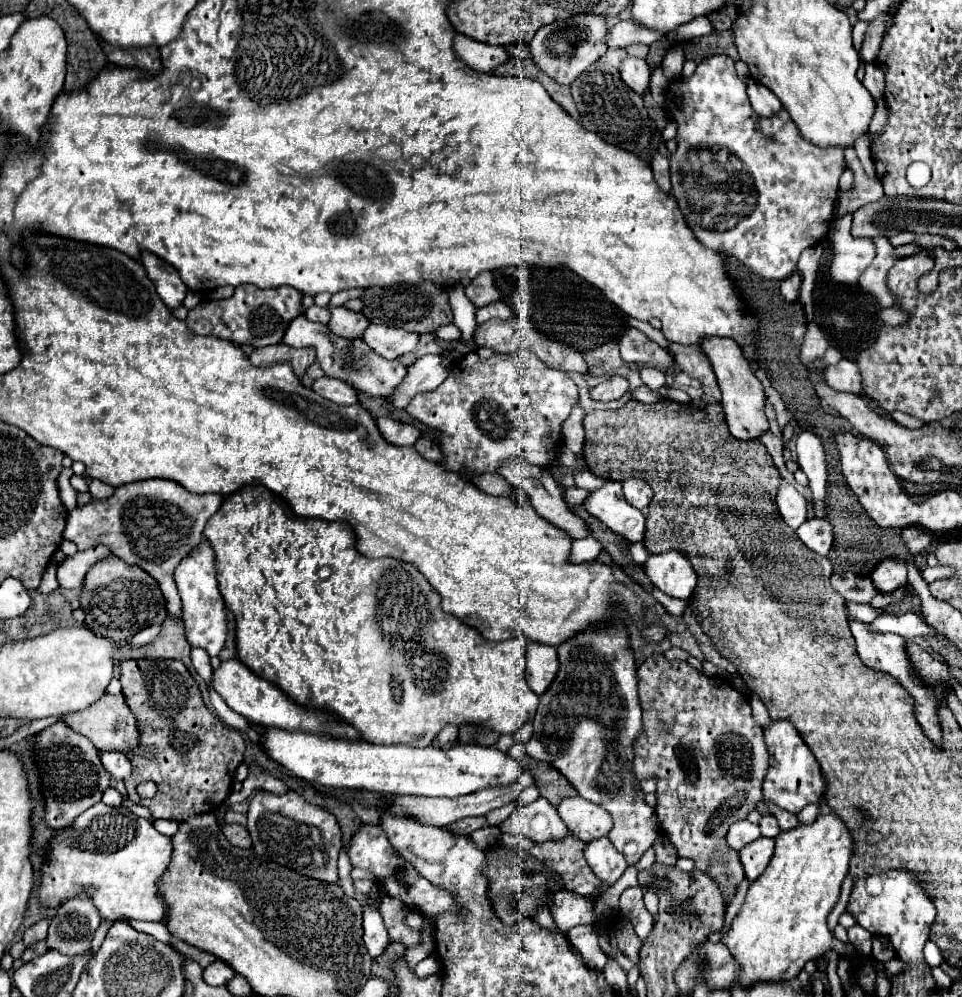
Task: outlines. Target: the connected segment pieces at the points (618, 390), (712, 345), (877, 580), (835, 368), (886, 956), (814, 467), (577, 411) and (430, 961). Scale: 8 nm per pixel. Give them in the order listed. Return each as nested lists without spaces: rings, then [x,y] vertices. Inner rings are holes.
[[[613,375],[613,377],[605,379],[603,383],[591,387],[589,395],[591,395],[591,399],[595,399],[595,401],[611,401],[611,399],[619,399],[619,397],[625,395],[627,391],[629,391],[627,381],[625,381],[623,377],[619,377],[619,375]]]
[[[711,337],[711,339],[705,339],[701,343],[701,349],[709,357],[713,371],[717,375],[717,383],[719,383],[719,389],[723,395],[721,405],[723,405],[723,413],[725,413],[731,435],[735,439],[741,439],[741,441],[759,439],[763,433],[769,431],[769,421],[767,421],[765,411],[763,411],[765,409],[765,393],[763,393],[761,381],[753,375],[749,363],[745,361],[739,345],[735,341],[729,341],[729,339]]]
[[[883,559],[871,573],[871,581],[881,593],[893,593],[907,585],[907,565],[893,559]]]
[[[843,359],[835,365],[829,365],[824,376],[827,385],[835,391],[845,391],[855,395],[863,393],[863,385],[861,385],[861,377],[859,377],[859,369],[855,361]]]
[[[873,937],[873,953],[871,955],[881,963],[887,963],[887,961],[891,961],[895,957],[893,947],[885,937]]]
[[[803,431],[797,437],[797,463],[809,477],[809,487],[815,497],[815,515],[825,517],[827,515],[825,493],[828,489],[827,461],[824,446],[817,435]]]
[[[577,403],[571,411],[571,415],[563,421],[561,425],[561,433],[563,433],[563,443],[575,453],[581,455],[583,453],[583,443],[585,443],[585,431],[583,431],[583,417],[585,411],[583,407]]]
[[[427,957],[427,959],[423,959],[421,963],[417,963],[415,971],[417,971],[417,975],[421,975],[421,977],[431,975],[431,973],[441,973],[441,963],[439,963],[437,957]]]

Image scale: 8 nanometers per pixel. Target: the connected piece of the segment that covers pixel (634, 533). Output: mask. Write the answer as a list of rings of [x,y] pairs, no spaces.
[[[605,481],[603,487],[587,495],[583,505],[593,517],[627,541],[643,541],[645,517],[639,509],[627,503],[619,481]]]

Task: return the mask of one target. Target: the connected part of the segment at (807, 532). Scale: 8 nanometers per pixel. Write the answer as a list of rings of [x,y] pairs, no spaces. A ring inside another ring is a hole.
[[[807,519],[801,529],[797,529],[797,537],[819,555],[827,555],[833,545],[833,531],[827,519]]]

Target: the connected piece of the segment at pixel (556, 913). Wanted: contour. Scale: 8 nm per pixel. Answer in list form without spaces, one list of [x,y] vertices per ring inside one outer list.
[[[557,893],[557,901],[553,903],[551,915],[561,929],[561,933],[567,933],[575,925],[593,923],[593,903],[585,901],[583,897],[575,897],[571,893]]]

